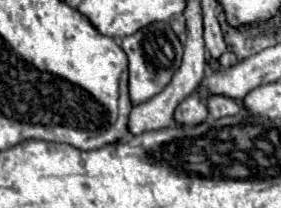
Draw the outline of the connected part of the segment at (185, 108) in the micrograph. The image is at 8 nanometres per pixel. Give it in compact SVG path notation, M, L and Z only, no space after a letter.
M196 94L188 96L188 100L182 100L174 112L174 120L180 126L196 126L204 122L206 116L208 116L208 108L202 102L202 98L198 98Z

